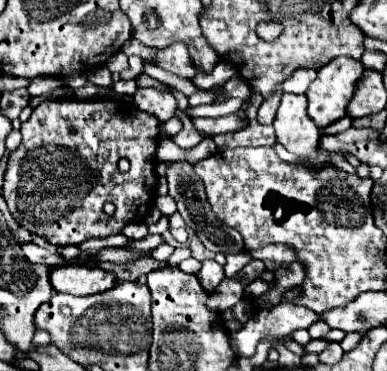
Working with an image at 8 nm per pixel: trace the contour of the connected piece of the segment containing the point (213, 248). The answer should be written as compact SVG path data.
M166 160L164 164L168 164L166 168L166 180L168 180L168 190L170 190L170 196L176 200L178 204L178 212L182 216L182 220L186 222L188 228L192 228L196 232L196 236L200 238L200 242L214 254L240 254L244 250L242 246L242 236L226 226L224 222L220 222L216 218L216 214L212 212L210 208L210 202L206 198L206 192L204 192L204 184L202 180L198 180L194 168L190 162L174 162L174 160Z

